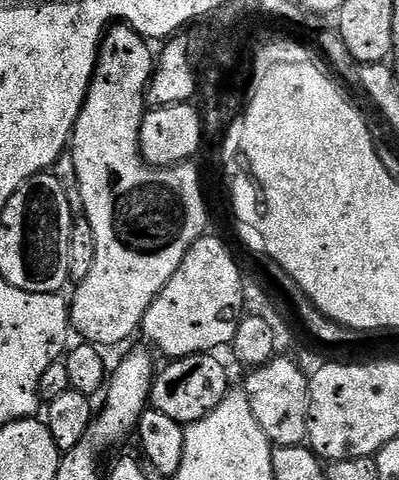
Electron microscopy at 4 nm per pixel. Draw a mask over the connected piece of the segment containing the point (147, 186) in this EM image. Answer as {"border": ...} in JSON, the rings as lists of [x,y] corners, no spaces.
{"border":[[[121,22],[106,29],[102,45],[98,47],[98,65],[86,95],[80,118],[72,133],[72,153],[84,198],[84,218],[96,234],[96,262],[82,284],[73,289],[74,300],[69,301],[70,322],[83,341],[95,346],[122,344],[142,327],[142,319],[152,302],[168,286],[172,274],[180,270],[184,254],[201,236],[207,235],[206,223],[210,212],[202,193],[202,180],[193,163],[175,164],[172,168],[152,168],[142,157],[138,145],[142,118],[148,111],[147,88],[154,73],[156,56],[150,53],[146,37],[133,32],[129,24]]]}

